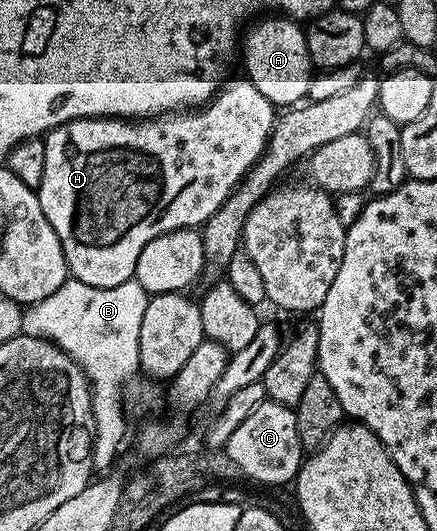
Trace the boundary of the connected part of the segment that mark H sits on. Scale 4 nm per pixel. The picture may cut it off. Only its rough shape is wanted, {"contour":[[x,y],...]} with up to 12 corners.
{"contour":[[276,106],[45,134],[36,192],[73,280],[120,287],[262,158]]}

